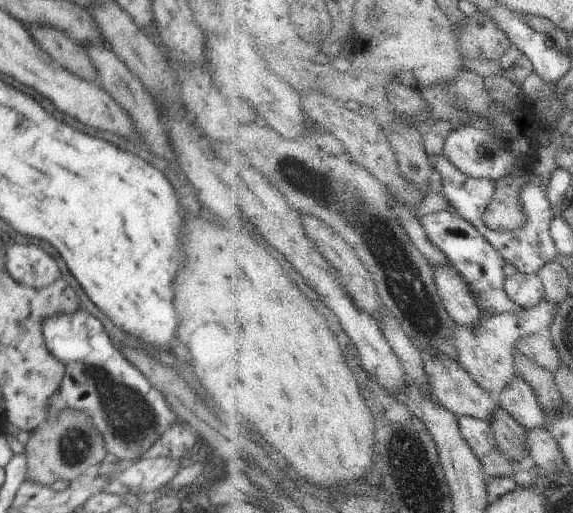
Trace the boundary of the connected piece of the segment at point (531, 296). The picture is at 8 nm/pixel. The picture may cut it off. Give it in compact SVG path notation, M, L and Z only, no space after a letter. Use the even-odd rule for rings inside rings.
M521 273L511 275L506 284L507 294L519 306L535 308L546 299L546 286L539 273Z

